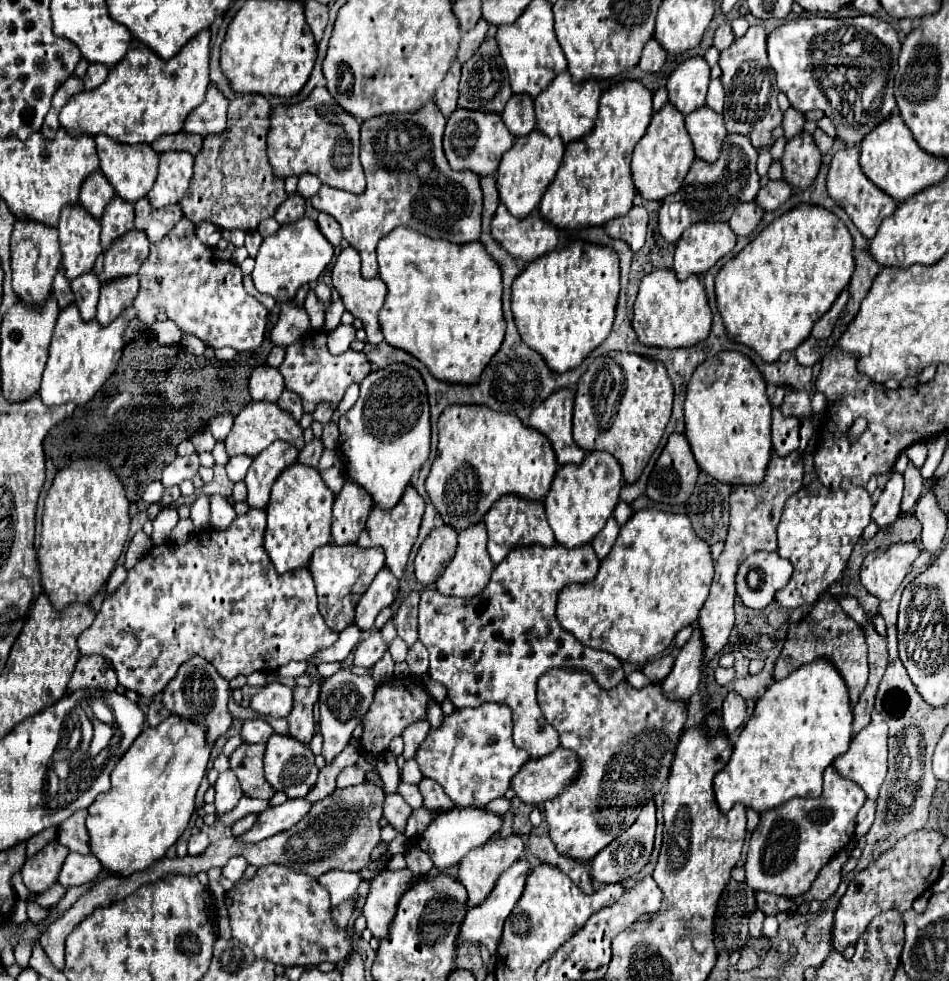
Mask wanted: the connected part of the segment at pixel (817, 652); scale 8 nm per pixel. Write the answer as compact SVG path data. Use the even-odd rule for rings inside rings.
M823 593L819 597L819 601L815 603L813 611L807 617L803 617L799 623L791 623L783 651L775 663L773 679L775 681L785 679L795 669L799 669L815 659L829 659L835 665L835 669L839 671L839 675L843 677L843 681L849 689L849 701L851 701L851 705L855 705L867 683L867 673L869 673L865 631L841 609L839 601L829 593Z

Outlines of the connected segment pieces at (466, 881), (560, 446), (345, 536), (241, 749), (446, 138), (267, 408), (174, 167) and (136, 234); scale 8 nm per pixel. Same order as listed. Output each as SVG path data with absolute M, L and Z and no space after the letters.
M517 833L469 851L460 861L457 877L467 889L467 905L481 905L493 891L501 871L511 867L521 853L523 841Z
M555 391L541 407L529 417L529 427L543 433L557 457L559 465L579 465L585 451L571 437L571 417L573 417L573 393Z
M345 481L341 493L333 503L333 543L349 545L357 543L357 535L363 531L365 521L373 509L373 499L355 483Z
M241 743L229 757L231 771L235 773L243 795L257 797L257 799L269 799L273 797L273 787L269 787L265 775L263 775L263 753L265 745L249 745Z
M457 109L447 119L445 135L443 135L443 151L445 157L455 171L473 171L475 175L493 175L501 163L505 151L513 147L515 139L505 131L505 123L501 123L501 115L485 113L485 111L465 111Z
M251 401L235 417L235 423L233 423L231 431L225 437L225 449L227 449L229 457L235 457L235 455L257 457L273 441L285 441L285 443L293 445L295 449L303 449L305 447L303 431L299 427L299 423L289 413L283 413L275 403L257 403L257 401Z
M169 151L161 155L159 175L149 191L147 199L155 209L163 209L167 205L179 203L185 195L189 181L193 177L193 157L183 151Z
M129 231L109 251L105 251L105 271L99 275L101 283L137 275L141 263L149 257L149 241L143 231Z

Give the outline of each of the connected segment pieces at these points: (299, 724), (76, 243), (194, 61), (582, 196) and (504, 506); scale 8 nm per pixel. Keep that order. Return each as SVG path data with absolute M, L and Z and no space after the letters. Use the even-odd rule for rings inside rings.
M313 677L313 685L307 689L307 695L295 695L295 707L287 717L289 723L289 737L297 739L299 743L309 743L315 733L315 719L313 719L313 705L319 691L319 677Z
M65 207L59 221L59 243L61 243L61 269L67 279L73 281L83 273L93 271L95 259L99 257L99 223L81 207Z
M209 29L193 37L173 59L161 61L153 51L131 49L109 79L93 89L73 95L59 113L61 127L71 135L107 135L117 143L153 143L161 135L181 133L187 115L199 107L209 87Z
M625 81L603 93L595 129L581 141L569 143L563 163L541 199L541 217L557 229L577 231L581 227L599 227L607 221L627 215L633 207L635 185L631 179L631 153L645 135L653 109L653 93L639 81Z
M513 495L501 497L485 515L483 519L485 527L487 527L487 535L489 535L489 555L491 561L497 565L501 563L509 551L513 551L515 547L531 547L531 545L543 545L543 547L553 547L555 539L553 533L549 531L549 523L545 519L545 507L541 501L525 501Z

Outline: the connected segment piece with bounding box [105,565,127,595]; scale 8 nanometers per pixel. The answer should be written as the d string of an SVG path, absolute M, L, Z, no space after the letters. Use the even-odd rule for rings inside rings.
M119 565L119 567L113 571L113 575L109 577L109 581L107 581L107 589L105 589L105 595L113 593L113 591L115 591L115 587L119 587L119 585L125 581L125 577L127 577L127 571L123 569L123 565Z

